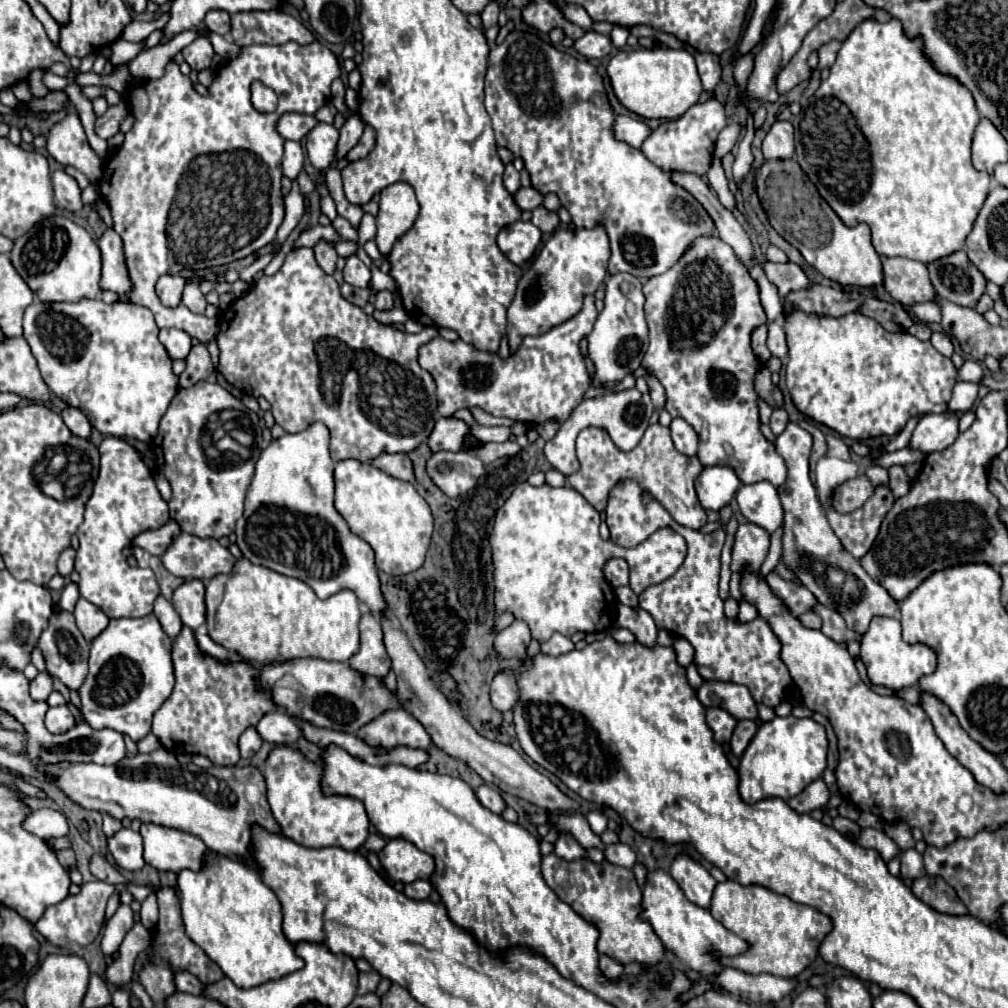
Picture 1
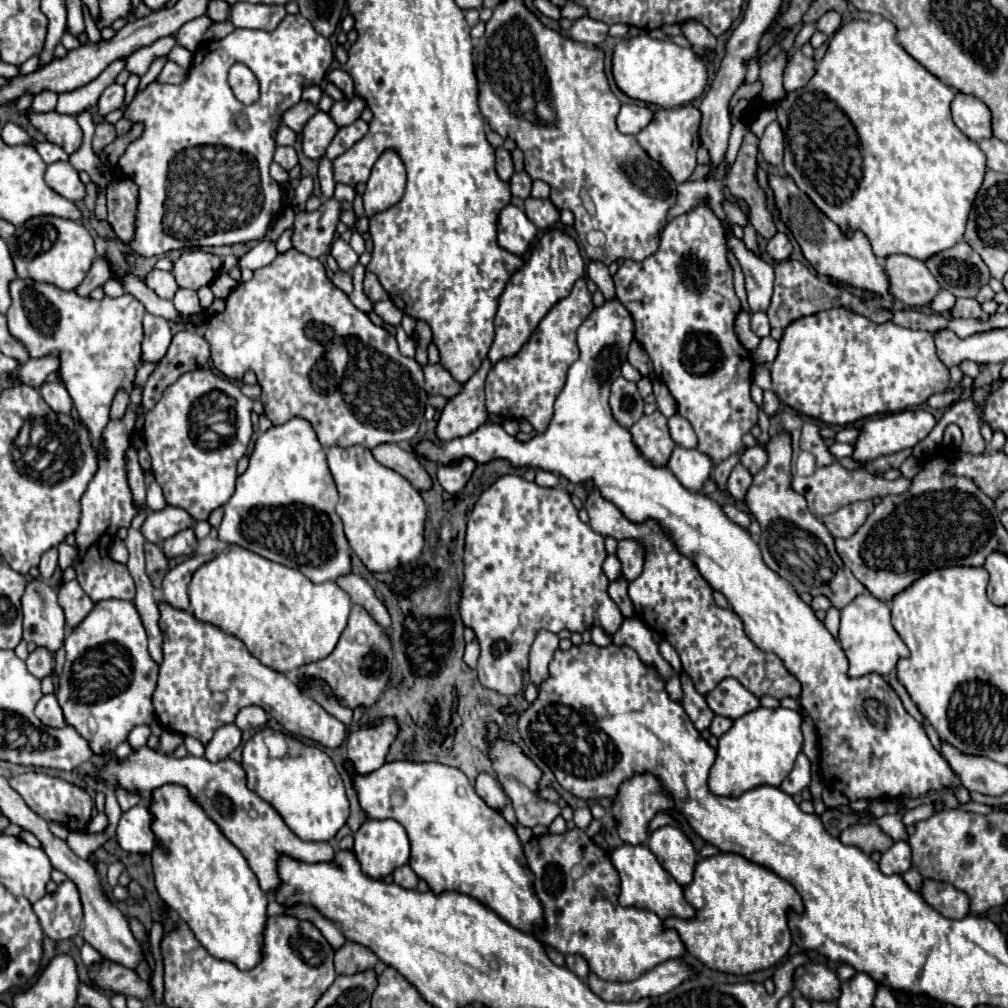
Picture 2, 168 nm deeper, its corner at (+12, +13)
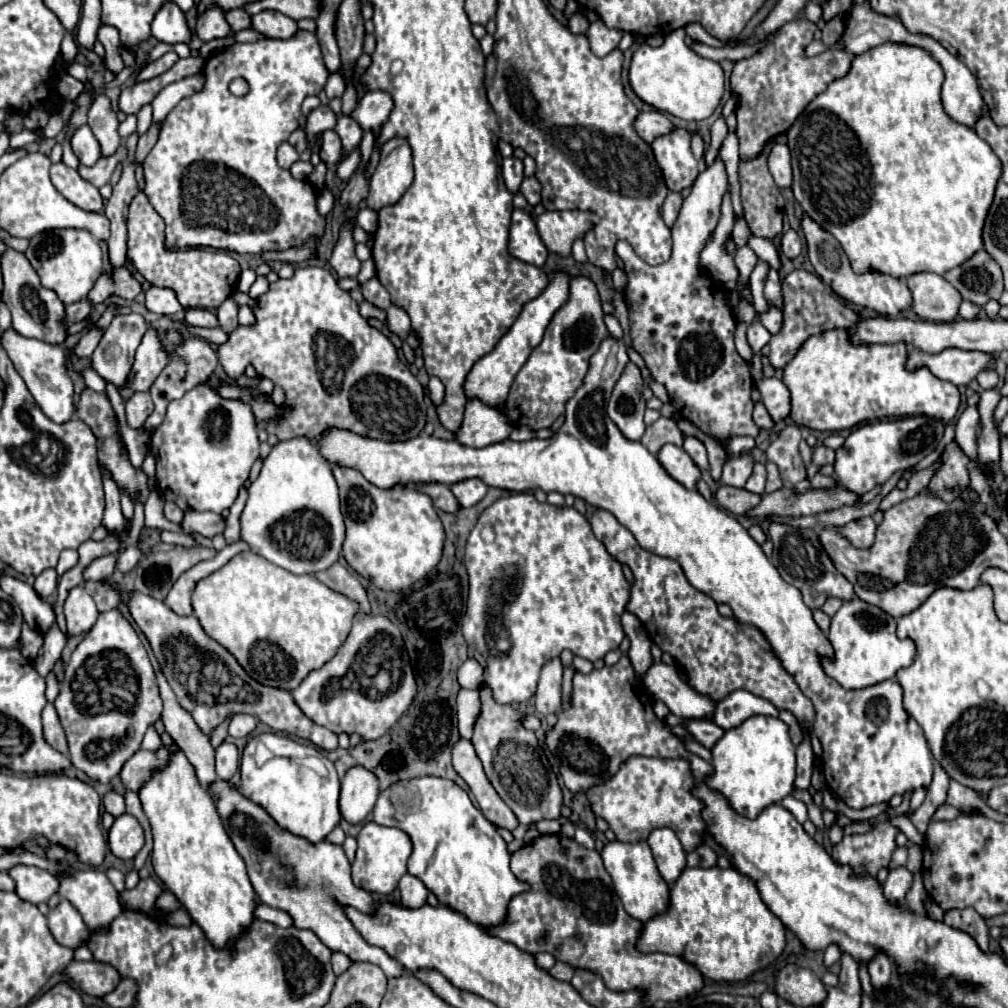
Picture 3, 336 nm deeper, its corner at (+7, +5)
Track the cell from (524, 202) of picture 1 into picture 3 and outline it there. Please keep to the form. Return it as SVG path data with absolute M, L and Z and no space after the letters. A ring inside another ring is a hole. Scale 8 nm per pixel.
M532 176L532 178L524 178L520 192L526 196L526 200L528 200L528 204L530 204L530 206L536 206L536 204L540 202L542 184L538 184L538 180L536 180L534 176Z

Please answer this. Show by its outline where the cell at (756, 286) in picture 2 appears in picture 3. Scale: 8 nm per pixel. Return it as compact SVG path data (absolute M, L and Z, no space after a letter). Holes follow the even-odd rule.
M770 308L766 314L760 316L760 322L770 334L778 334L782 328L782 312L776 308Z

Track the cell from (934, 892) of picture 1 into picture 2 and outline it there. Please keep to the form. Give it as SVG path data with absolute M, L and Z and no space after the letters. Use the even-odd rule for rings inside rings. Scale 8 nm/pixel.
M925 878L921 884L921 896L945 918L963 918L969 914L969 898L949 882L937 882Z

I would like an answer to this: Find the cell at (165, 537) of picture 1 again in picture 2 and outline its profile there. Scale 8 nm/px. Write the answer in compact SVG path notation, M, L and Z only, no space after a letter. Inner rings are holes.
M165 506L159 512L149 512L143 526L141 526L141 534L149 540L149 542L159 542L159 540L167 540L171 536L175 536L177 532L191 528L193 520L191 516L175 506Z

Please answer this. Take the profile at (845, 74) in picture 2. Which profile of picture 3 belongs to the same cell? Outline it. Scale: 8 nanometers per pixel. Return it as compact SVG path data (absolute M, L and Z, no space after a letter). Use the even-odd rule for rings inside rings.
M882 44L876 48L870 48L868 52L856 56L852 60L852 68L844 78L834 80L824 94L814 98L808 108L798 116L794 126L788 130L788 148L792 156L800 164L800 190L796 190L796 200L802 206L804 214L810 216L816 224L820 224L826 232L830 232L844 252L850 258L850 264L856 274L864 272L880 272L888 274L892 278L906 278L916 272L936 272L944 274L960 264L964 264L968 258L972 258L982 248L982 224L986 222L986 212L990 210L990 204L994 200L996 182L1002 176L1002 164L998 156L992 152L992 148L968 126L954 122L942 106L940 90L944 82L942 66L922 48L906 46L906 44Z

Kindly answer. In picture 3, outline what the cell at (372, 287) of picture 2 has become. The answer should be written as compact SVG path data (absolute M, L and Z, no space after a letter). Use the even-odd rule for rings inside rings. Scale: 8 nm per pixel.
M378 278L368 280L368 282L362 286L362 294L364 294L364 298L366 298L370 304L374 304L374 306L378 306L378 308L382 308L382 310L386 310L386 308L392 304L392 302L390 302L390 294L386 292L386 288L380 284Z

